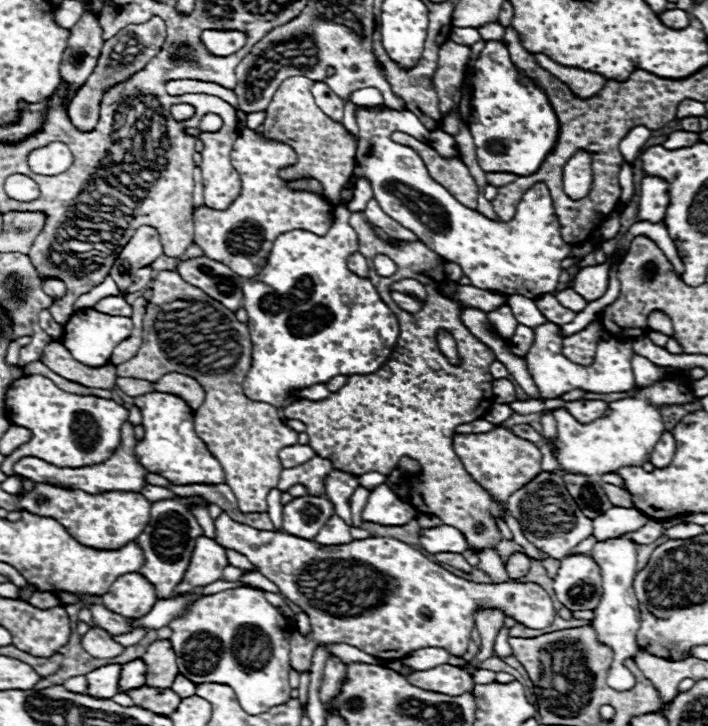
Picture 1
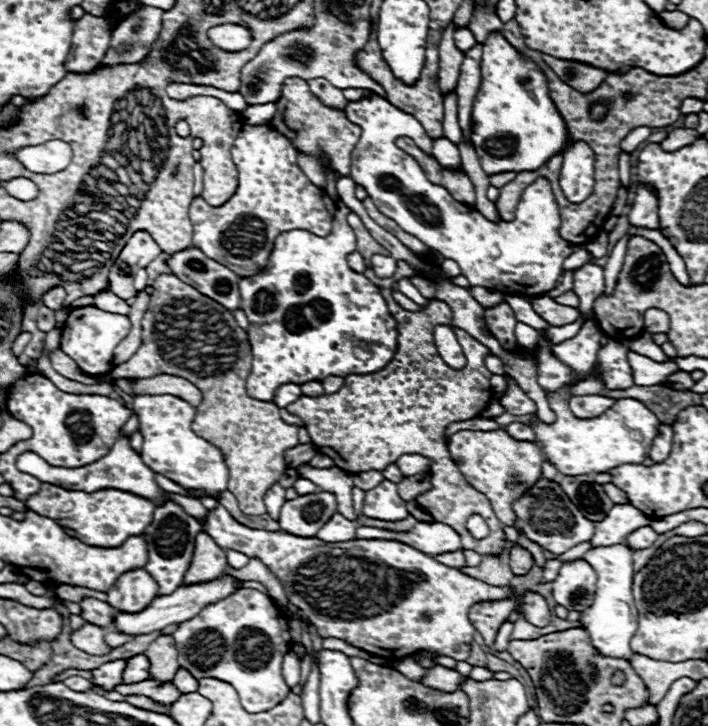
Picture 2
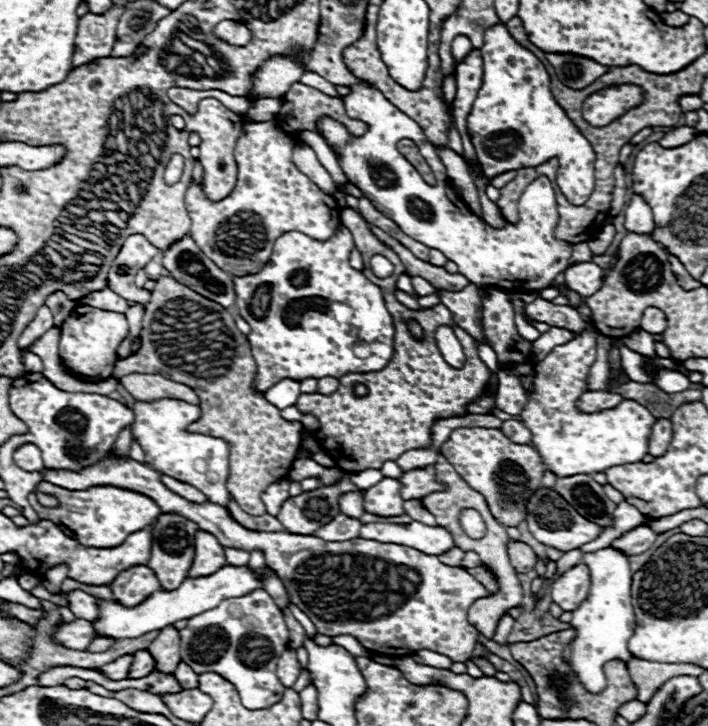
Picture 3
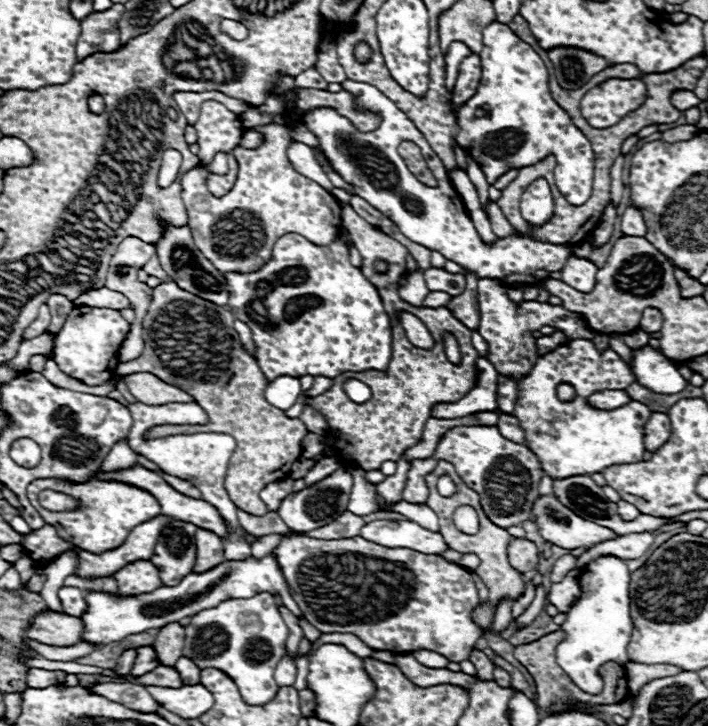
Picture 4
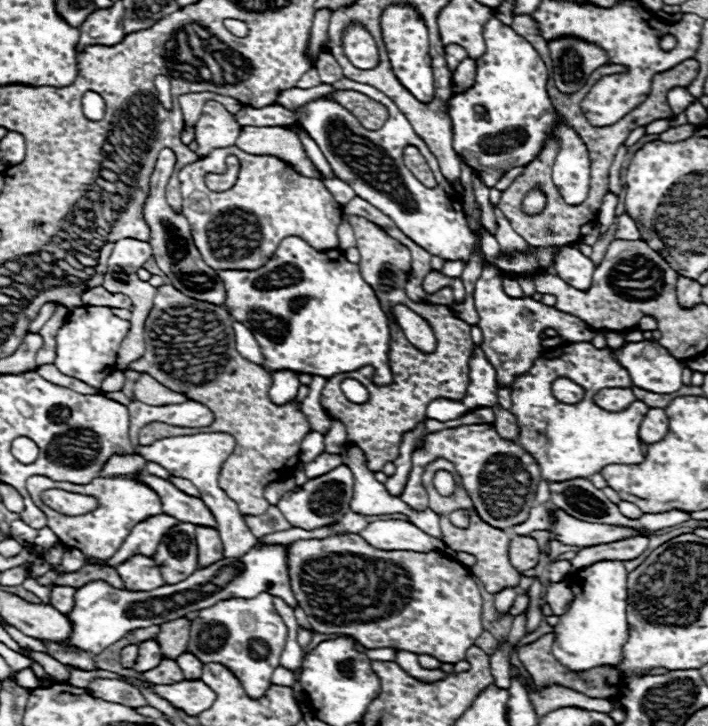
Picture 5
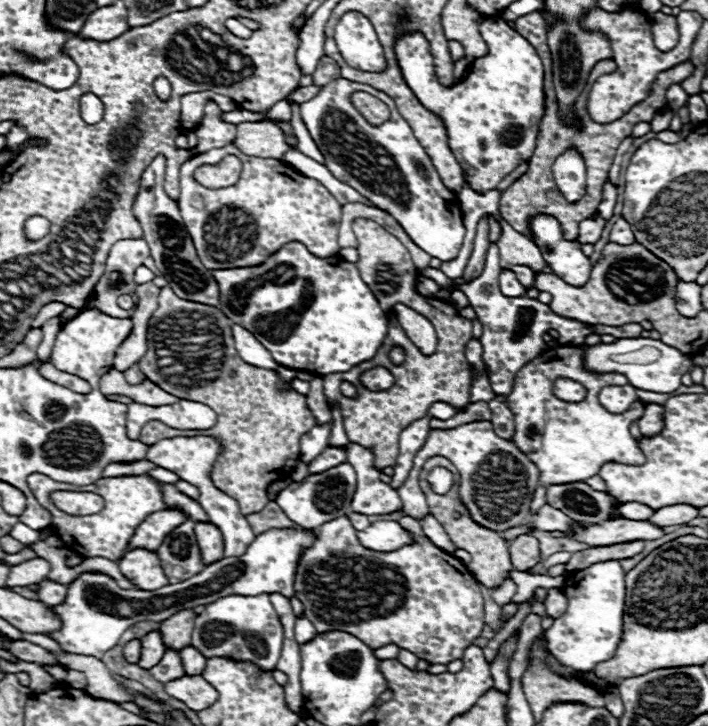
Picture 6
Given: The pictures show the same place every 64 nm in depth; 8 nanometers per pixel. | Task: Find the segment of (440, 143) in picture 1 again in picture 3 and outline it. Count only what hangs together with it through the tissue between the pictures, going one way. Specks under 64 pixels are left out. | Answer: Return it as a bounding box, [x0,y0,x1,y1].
[438,148,484,218]

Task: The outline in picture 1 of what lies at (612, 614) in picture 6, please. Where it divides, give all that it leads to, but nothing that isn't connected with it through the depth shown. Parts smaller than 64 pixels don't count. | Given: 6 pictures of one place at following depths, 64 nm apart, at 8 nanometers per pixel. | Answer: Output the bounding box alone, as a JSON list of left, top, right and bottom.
[590,536,640,658]

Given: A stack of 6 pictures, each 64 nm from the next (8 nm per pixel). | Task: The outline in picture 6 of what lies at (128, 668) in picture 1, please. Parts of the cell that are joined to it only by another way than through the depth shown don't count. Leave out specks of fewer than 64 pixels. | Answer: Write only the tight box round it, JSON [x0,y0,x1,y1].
[140,630,164,668]

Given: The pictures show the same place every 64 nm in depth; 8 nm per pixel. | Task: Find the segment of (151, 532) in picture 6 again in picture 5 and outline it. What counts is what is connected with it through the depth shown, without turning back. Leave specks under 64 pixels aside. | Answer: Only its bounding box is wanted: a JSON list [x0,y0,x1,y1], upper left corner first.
[106,516,178,566]

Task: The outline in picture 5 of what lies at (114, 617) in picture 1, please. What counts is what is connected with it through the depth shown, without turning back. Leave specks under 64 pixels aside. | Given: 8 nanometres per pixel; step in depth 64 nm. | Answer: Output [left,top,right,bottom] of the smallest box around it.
[50,586,76,614]

